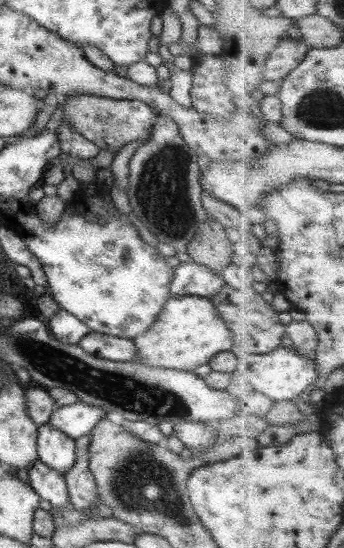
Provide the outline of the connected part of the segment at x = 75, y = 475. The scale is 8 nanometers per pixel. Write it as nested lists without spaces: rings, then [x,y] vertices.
[[[88,435],[74,441],[75,461],[63,474],[70,505],[80,513],[88,513],[97,500],[94,479],[87,465],[90,442]]]

